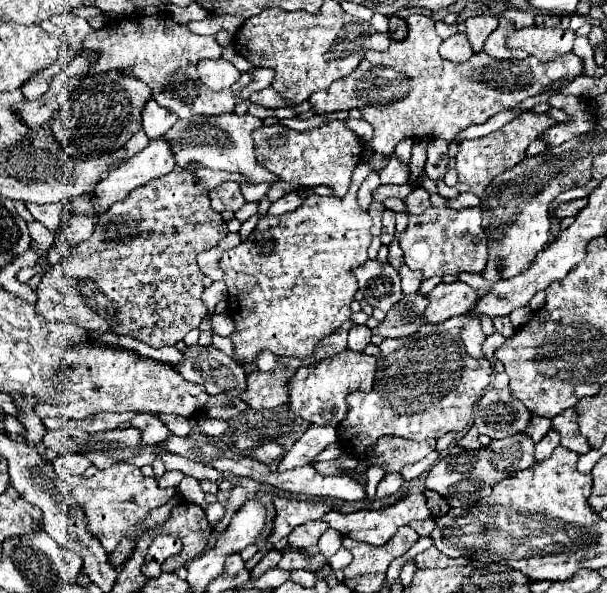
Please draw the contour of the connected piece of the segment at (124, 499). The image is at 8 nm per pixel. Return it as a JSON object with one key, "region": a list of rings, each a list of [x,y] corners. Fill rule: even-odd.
{"region":[[[117,461],[109,469],[97,471],[93,477],[71,477],[69,489],[85,513],[89,533],[97,537],[107,555],[117,549],[119,541],[137,535],[137,527],[145,521],[149,511],[163,507],[177,497],[177,489],[161,489],[155,477],[143,477],[139,467],[125,461]]]}

